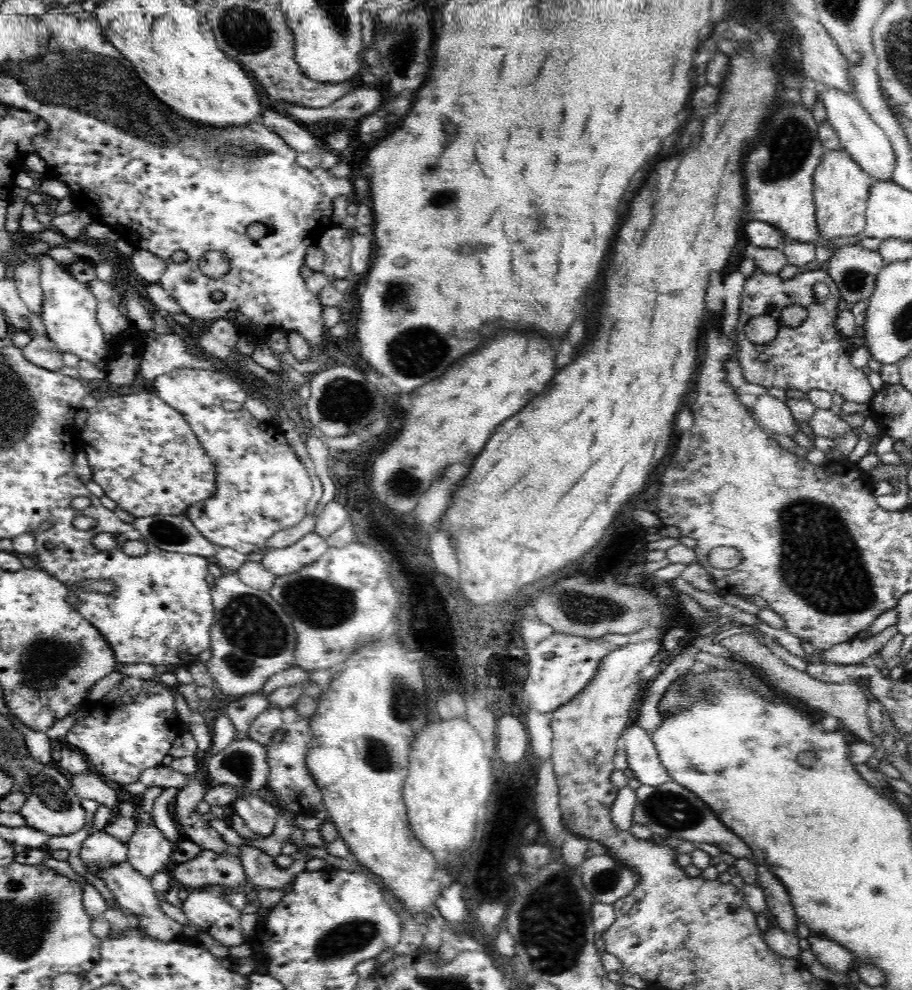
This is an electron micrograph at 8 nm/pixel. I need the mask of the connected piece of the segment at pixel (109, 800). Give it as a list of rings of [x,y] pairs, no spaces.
[[[96,771],[86,775],[72,774],[70,787],[79,798],[95,800],[110,808],[108,823],[114,820],[119,801],[115,790],[106,784],[106,780],[100,774]]]

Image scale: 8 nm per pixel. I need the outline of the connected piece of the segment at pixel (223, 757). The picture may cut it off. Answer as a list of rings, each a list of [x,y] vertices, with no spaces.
[[[250,738],[238,740],[208,760],[207,773],[218,784],[242,786],[258,792],[269,777],[267,746]]]

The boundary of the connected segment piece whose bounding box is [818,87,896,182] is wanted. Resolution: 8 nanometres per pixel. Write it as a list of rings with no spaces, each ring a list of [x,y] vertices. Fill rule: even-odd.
[[[834,87],[818,96],[824,103],[827,122],[832,125],[839,138],[839,150],[845,150],[864,172],[881,182],[892,178],[895,169],[895,150],[888,135],[878,126],[862,105],[850,93]]]

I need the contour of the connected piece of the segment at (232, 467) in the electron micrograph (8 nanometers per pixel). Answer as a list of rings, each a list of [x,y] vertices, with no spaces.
[[[175,368],[168,375],[154,379],[158,397],[184,416],[192,431],[198,437],[207,456],[216,468],[216,490],[214,494],[196,502],[188,508],[186,517],[194,527],[216,546],[238,550],[242,554],[264,552],[266,541],[280,530],[297,526],[307,516],[306,504],[312,498],[312,482],[304,464],[299,460],[292,446],[284,437],[284,432],[271,422],[259,422],[244,408],[243,410],[224,410],[224,402],[244,404],[248,394],[234,378],[223,370],[204,370],[202,368]]]

